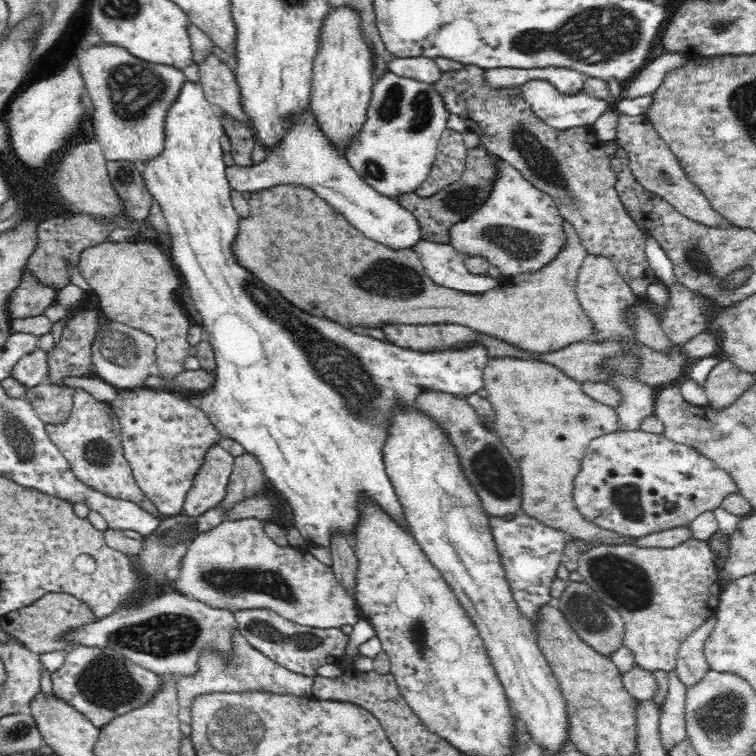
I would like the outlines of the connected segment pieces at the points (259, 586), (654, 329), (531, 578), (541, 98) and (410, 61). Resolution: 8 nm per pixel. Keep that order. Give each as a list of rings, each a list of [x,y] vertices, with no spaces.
[[[256,517],[240,520],[224,520],[209,531],[197,533],[181,558],[181,567],[174,584],[180,593],[194,596],[196,600],[212,608],[250,610],[269,608],[296,624],[319,628],[340,628],[344,624],[354,626],[363,623],[361,612],[349,592],[342,588],[333,567],[322,563],[309,552],[296,550],[292,545],[276,544],[265,532],[266,522]]]
[[[638,299],[640,306],[635,307],[635,337],[639,344],[645,344],[658,352],[668,354],[670,348],[675,346],[666,332],[660,327],[656,315],[648,309],[644,299]]]
[[[524,513],[518,514],[512,520],[503,520],[502,517],[490,515],[489,525],[514,600],[519,611],[534,627],[540,618],[538,615],[540,608],[554,601],[551,584],[556,577],[565,544],[570,538],[566,533],[546,526]]]
[[[532,79],[521,86],[524,100],[530,105],[532,112],[544,124],[556,130],[568,130],[576,127],[591,127],[596,119],[609,108],[605,99],[594,98],[582,91],[576,95],[565,95],[546,79]]]
[[[394,56],[387,64],[388,71],[405,79],[418,80],[421,83],[434,84],[440,80],[442,71],[432,58],[424,56]]]

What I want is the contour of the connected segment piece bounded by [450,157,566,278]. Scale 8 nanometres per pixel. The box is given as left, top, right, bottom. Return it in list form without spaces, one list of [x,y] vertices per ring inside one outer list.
[[[495,158],[497,177],[486,202],[466,220],[450,228],[450,246],[463,256],[488,260],[502,275],[534,273],[550,264],[564,248],[564,218],[551,196],[526,180],[510,163]]]

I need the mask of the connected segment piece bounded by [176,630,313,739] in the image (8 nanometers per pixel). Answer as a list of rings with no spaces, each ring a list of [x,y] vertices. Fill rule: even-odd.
[[[240,630],[231,638],[233,647],[229,655],[220,655],[218,651],[204,649],[197,660],[197,671],[191,675],[176,677],[176,690],[179,702],[179,720],[181,732],[191,739],[191,709],[194,698],[211,692],[264,691],[277,695],[310,695],[313,677],[292,672],[254,648]]]

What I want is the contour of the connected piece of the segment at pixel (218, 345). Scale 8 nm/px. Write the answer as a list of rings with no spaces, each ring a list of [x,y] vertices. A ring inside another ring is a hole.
[[[186,81],[166,113],[163,151],[157,157],[146,161],[144,164],[140,164],[143,181],[150,194],[160,205],[161,212],[168,223],[172,260],[180,271],[183,286],[188,290],[195,310],[198,311],[200,324],[205,328],[206,340],[212,345],[217,363],[217,368],[214,372],[214,386],[209,390],[200,391],[196,395],[188,396],[186,399],[190,403],[196,404],[198,408],[206,413],[206,417],[220,431],[222,438],[230,437],[230,439],[239,442],[250,454],[258,459],[258,462],[262,465],[265,478],[270,480],[272,484],[271,488],[278,490],[289,504],[294,515],[292,526],[296,527],[300,534],[306,540],[310,540],[312,544],[328,548],[330,547],[330,542],[332,542],[332,536],[336,532],[343,534],[343,536],[350,536],[350,539],[353,540],[351,538],[352,534],[354,534],[354,530],[356,530],[356,526],[360,522],[360,496],[365,496],[366,499],[374,501],[399,526],[409,530],[406,515],[402,511],[403,509],[396,496],[394,485],[392,485],[390,477],[386,474],[384,464],[384,446],[386,444],[386,436],[388,436],[388,429],[386,428],[390,426],[390,418],[394,416],[392,412],[394,412],[394,408],[398,404],[403,404],[403,406],[415,404],[417,396],[430,391],[450,393],[451,395],[464,394],[464,396],[476,394],[480,388],[483,388],[484,368],[490,360],[488,351],[486,351],[484,345],[468,345],[463,349],[444,349],[441,351],[414,351],[409,348],[396,346],[389,341],[376,340],[376,338],[352,330],[340,324],[340,322],[300,310],[300,308],[286,301],[278,290],[268,287],[264,282],[258,280],[257,276],[242,268],[242,265],[236,262],[236,257],[232,253],[232,246],[234,246],[234,240],[238,236],[238,226],[241,218],[231,203],[231,192],[233,190],[225,175],[227,166],[222,161],[224,160],[222,157],[224,153],[220,147],[220,140],[225,135],[224,123],[222,122],[224,116],[225,114],[216,105],[210,104],[210,101],[205,97],[200,82]]]

